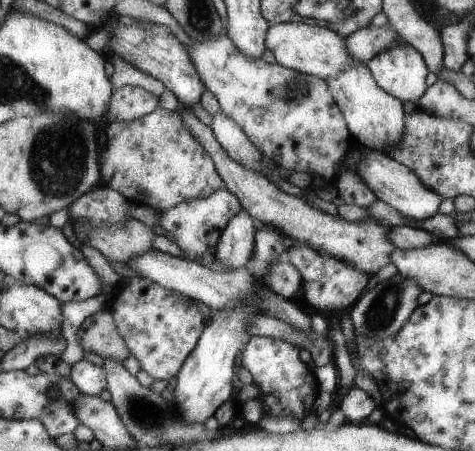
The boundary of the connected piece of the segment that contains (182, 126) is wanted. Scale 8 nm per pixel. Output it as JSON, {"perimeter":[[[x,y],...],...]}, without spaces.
{"perimeter":[[[159,106],[153,113],[136,120],[105,123],[104,129],[107,144],[102,149],[100,160],[103,183],[124,193],[134,204],[149,205],[158,212],[165,213],[184,201],[208,198],[227,188],[214,159],[176,110],[170,111]]]}

